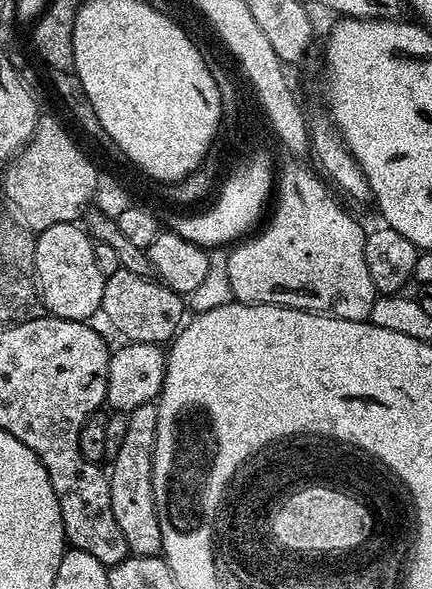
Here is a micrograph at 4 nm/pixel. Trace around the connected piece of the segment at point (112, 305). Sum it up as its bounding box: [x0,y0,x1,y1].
[99,270,186,345]

